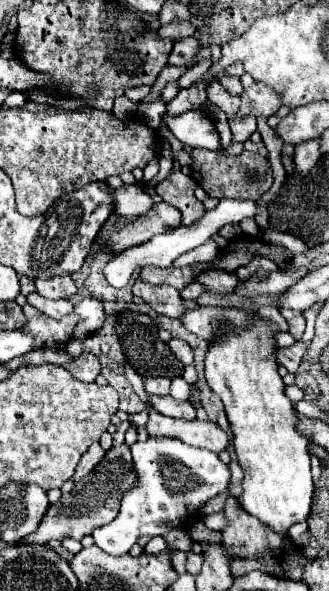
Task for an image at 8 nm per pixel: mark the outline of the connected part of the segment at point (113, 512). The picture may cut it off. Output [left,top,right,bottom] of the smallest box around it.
[23,443,137,545]

